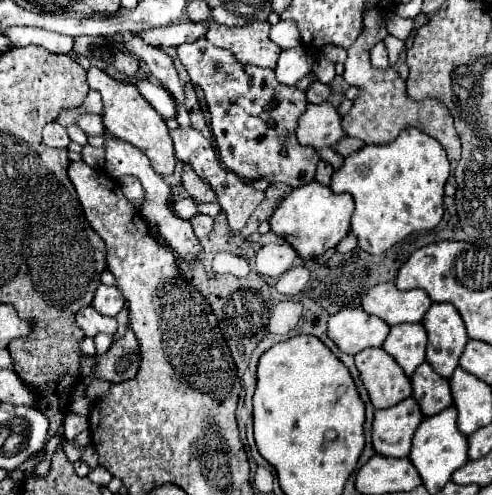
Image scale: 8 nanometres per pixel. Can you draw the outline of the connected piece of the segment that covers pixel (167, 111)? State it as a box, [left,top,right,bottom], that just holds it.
[133,79,177,119]

